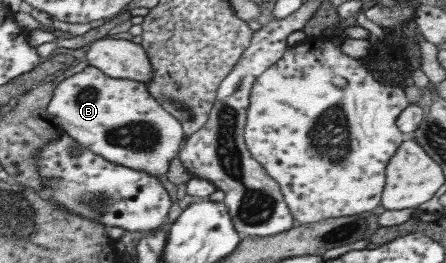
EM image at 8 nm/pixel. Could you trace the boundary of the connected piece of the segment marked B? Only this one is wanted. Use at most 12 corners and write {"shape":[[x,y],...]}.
{"shape":[[91,66],[46,111],[110,163],[164,175],[180,122],[145,84]]}

